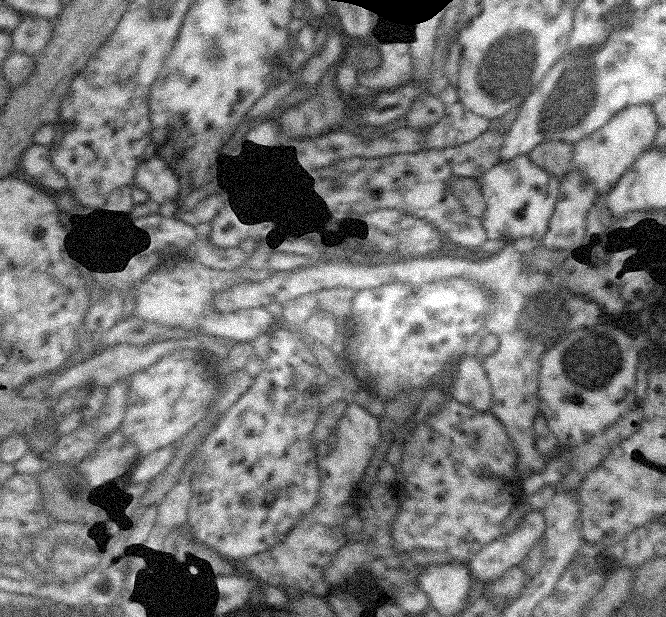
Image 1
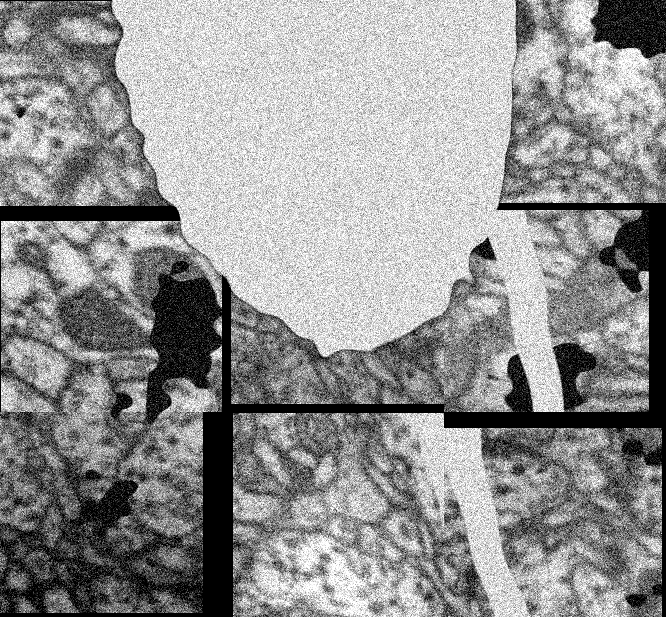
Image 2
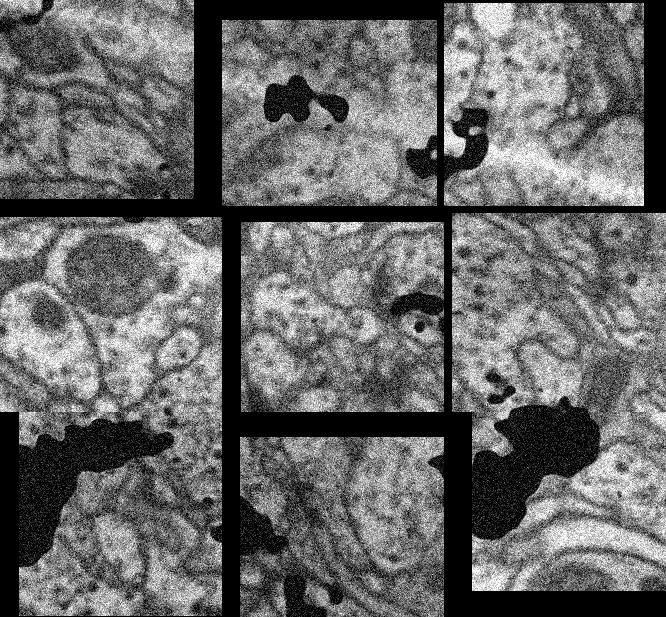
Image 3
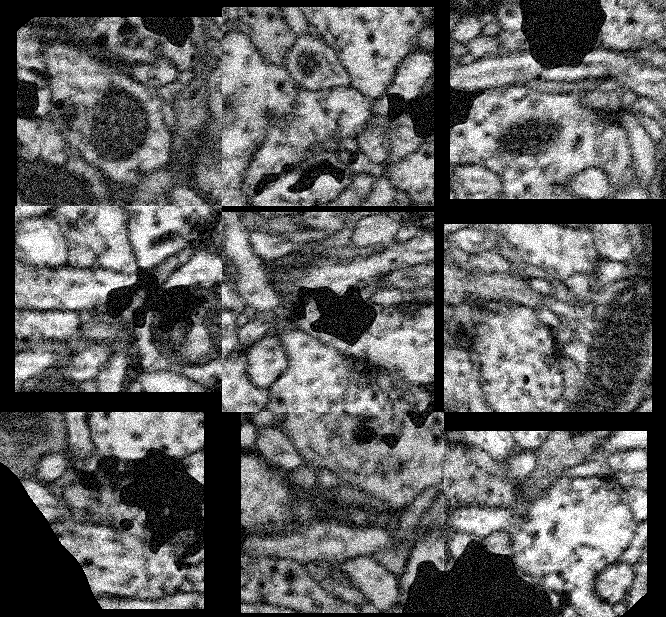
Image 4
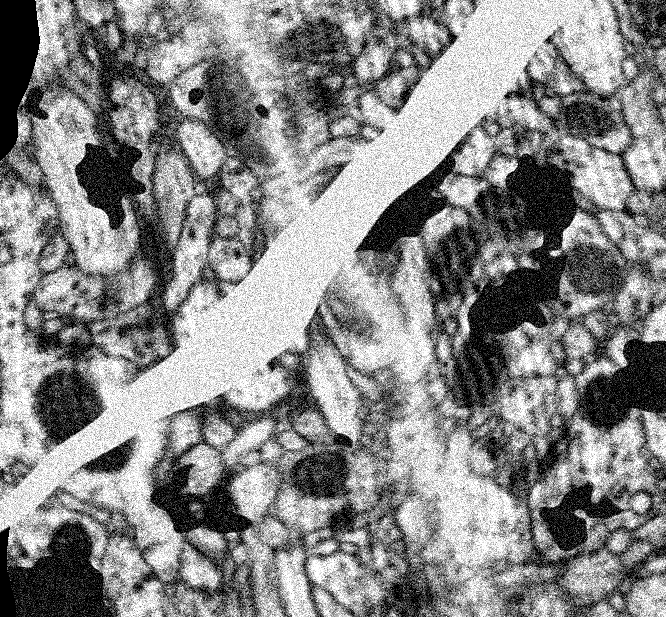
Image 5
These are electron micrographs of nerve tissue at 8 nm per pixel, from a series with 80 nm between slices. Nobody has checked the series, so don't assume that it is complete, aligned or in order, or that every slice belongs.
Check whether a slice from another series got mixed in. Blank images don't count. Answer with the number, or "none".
5

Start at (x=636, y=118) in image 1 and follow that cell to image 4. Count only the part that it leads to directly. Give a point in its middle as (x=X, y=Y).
(x=40, y=243)

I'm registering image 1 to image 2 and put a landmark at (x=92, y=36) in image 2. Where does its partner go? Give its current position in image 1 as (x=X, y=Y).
(x=318, y=260)

